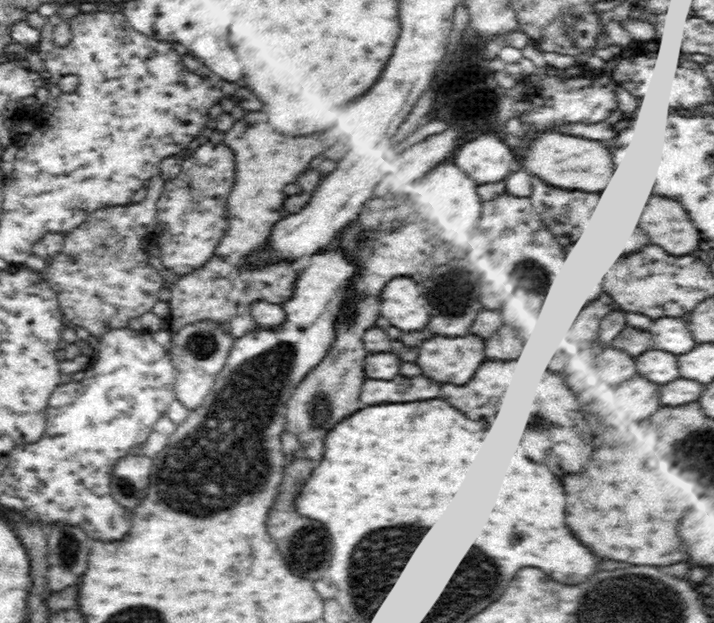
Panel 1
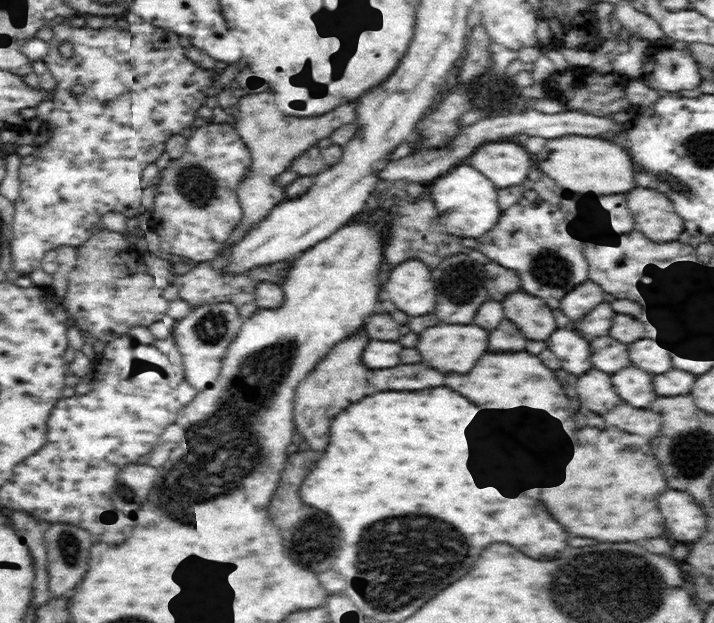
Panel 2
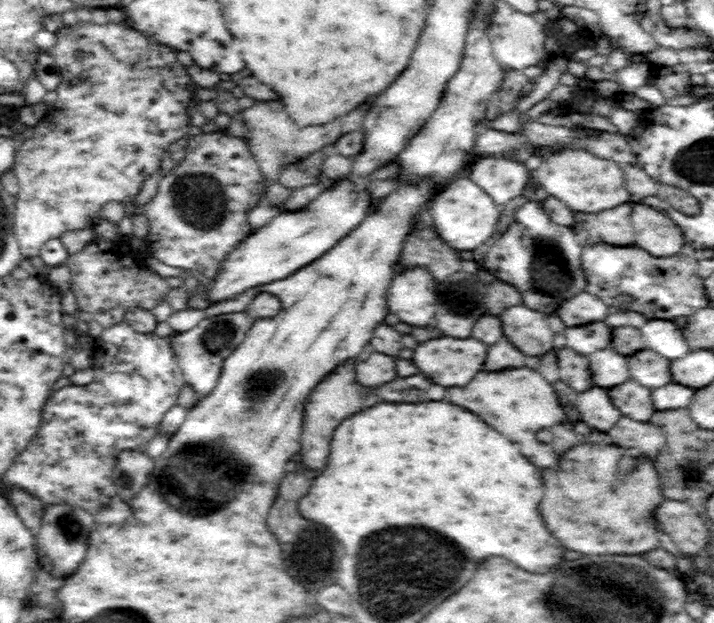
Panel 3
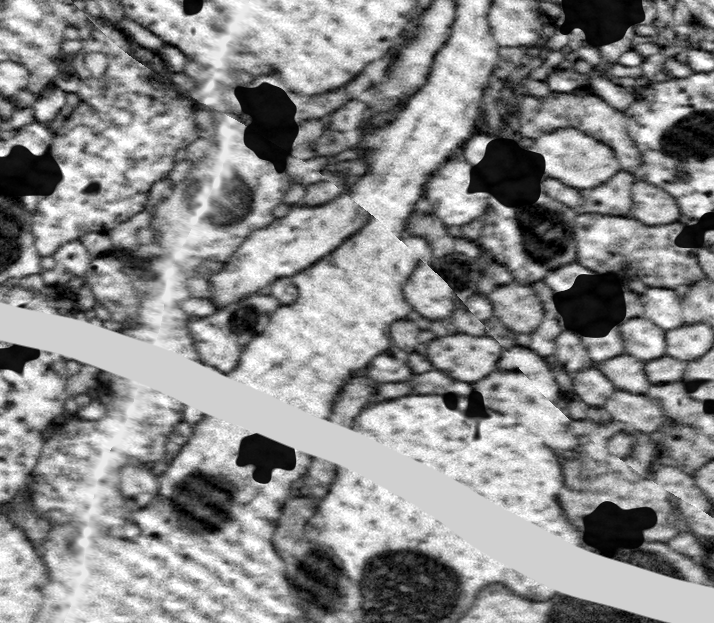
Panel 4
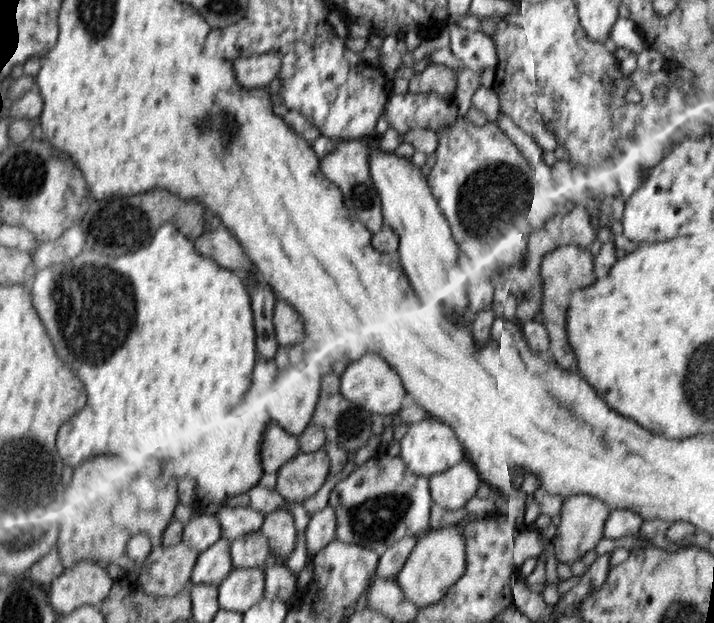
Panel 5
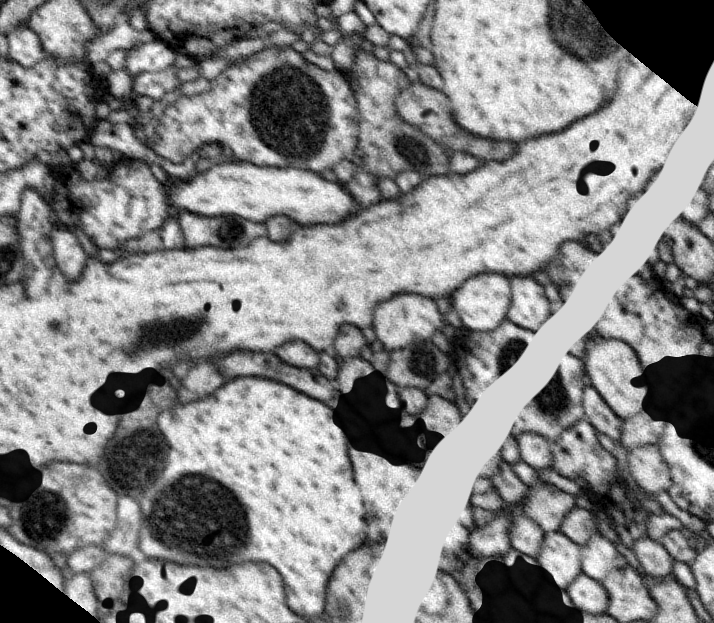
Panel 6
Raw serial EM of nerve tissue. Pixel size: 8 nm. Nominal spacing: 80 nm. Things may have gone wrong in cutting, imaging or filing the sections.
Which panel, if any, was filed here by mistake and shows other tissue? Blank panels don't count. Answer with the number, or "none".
none

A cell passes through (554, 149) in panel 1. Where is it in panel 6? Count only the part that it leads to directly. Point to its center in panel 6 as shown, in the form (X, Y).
(612, 367)

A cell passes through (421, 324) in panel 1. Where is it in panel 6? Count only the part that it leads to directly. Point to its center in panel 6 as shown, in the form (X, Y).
(399, 323)

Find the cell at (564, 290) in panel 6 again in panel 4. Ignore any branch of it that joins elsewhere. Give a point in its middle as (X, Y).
(589, 114)

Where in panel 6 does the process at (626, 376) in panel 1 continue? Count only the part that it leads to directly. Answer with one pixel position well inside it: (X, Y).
(526, 536)

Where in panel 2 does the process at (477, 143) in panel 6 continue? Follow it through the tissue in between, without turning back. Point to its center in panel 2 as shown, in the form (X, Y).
(275, 142)

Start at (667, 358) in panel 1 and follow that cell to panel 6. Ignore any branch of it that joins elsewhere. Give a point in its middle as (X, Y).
(559, 556)

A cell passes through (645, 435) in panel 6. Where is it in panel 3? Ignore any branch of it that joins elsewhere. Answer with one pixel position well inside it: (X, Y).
(614, 228)

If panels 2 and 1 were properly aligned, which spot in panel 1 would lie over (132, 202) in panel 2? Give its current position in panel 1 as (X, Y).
(126, 191)

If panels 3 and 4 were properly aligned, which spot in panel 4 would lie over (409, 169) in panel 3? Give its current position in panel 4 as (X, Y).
(402, 145)

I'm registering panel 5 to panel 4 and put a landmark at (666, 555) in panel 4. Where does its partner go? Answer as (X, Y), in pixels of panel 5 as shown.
(46, 543)

